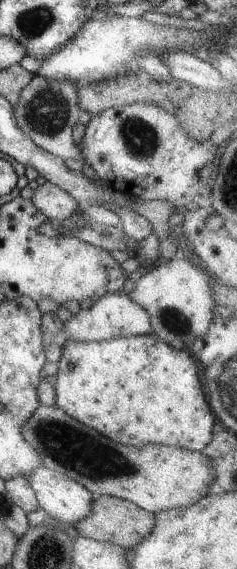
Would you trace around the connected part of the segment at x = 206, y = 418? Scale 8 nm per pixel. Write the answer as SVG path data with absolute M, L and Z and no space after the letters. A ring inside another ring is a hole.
M153 334L104 341L71 339L62 346L62 355L57 362L55 405L78 423L128 447L154 444L203 452L211 442L217 420L204 393L201 368L197 362L188 350L175 350L171 344L168 345Z

